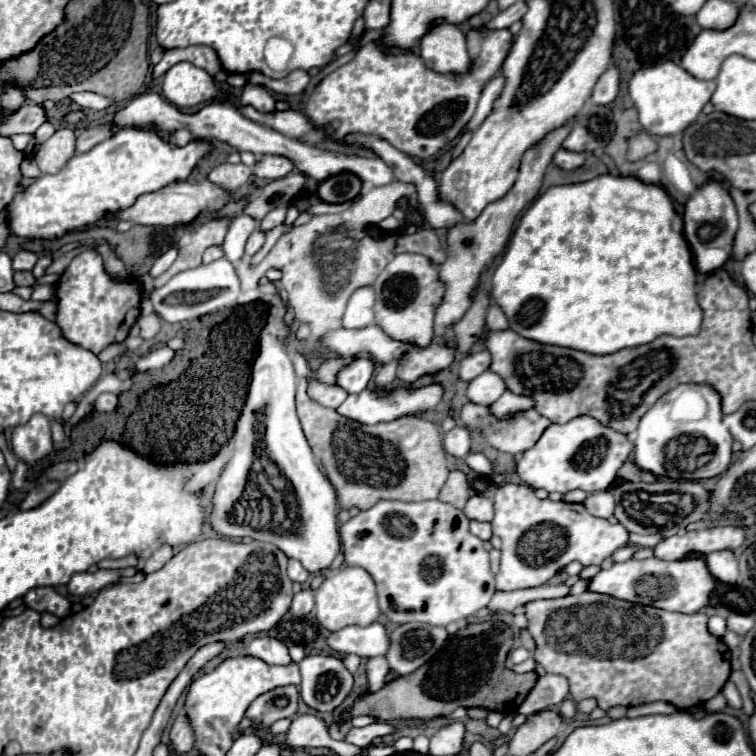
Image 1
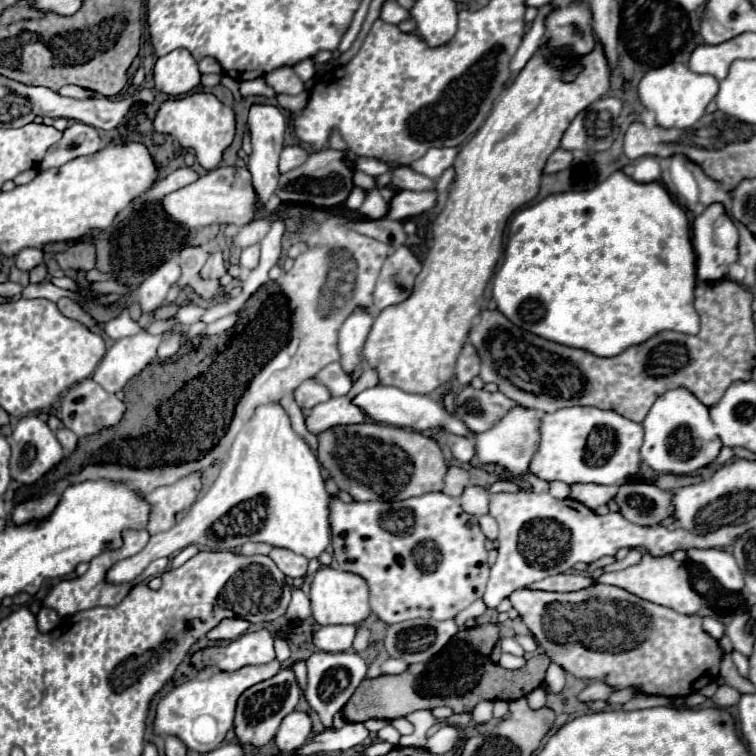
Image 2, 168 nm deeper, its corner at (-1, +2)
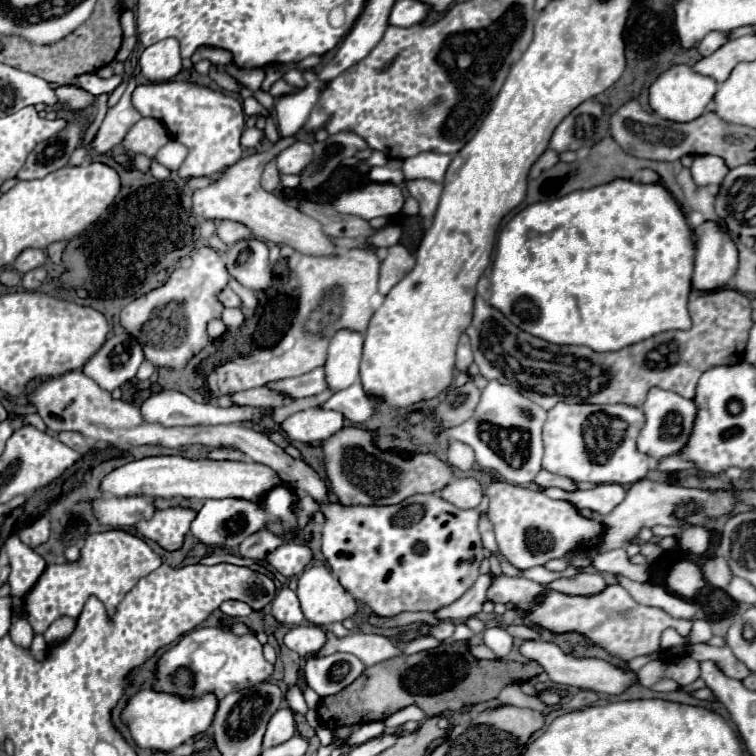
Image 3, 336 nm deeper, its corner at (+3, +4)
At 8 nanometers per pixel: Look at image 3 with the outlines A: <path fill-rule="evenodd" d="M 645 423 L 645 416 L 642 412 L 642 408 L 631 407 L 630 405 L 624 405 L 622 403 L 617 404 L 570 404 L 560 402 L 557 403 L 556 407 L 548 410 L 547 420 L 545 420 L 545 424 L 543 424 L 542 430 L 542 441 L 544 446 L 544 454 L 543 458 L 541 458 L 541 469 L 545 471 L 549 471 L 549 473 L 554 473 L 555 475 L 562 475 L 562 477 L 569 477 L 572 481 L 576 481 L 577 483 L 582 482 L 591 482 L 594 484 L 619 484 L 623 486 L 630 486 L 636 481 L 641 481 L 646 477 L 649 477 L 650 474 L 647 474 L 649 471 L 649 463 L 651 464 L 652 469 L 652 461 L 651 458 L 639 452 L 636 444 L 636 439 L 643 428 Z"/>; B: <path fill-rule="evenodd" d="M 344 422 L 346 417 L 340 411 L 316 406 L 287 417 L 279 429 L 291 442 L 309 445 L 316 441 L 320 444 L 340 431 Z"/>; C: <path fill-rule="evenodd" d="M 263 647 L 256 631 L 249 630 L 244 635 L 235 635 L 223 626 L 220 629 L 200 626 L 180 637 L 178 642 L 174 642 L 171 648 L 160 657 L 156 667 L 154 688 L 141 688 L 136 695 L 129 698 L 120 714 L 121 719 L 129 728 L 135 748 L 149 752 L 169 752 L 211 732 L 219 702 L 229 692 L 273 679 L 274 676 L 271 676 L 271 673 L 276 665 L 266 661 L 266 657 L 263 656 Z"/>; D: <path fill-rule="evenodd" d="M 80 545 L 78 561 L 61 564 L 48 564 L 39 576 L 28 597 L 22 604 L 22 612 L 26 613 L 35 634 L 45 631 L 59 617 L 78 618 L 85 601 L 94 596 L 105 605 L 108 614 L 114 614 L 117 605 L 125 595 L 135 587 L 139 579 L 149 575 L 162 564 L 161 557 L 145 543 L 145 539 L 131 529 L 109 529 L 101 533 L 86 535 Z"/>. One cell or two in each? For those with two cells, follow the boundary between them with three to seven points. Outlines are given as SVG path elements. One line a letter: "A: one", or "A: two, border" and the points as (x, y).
A: one
B: one
C: two, border (153, 688), (165, 692), (173, 692), (184, 697), (197, 696), (211, 691), (220, 699)
D: one

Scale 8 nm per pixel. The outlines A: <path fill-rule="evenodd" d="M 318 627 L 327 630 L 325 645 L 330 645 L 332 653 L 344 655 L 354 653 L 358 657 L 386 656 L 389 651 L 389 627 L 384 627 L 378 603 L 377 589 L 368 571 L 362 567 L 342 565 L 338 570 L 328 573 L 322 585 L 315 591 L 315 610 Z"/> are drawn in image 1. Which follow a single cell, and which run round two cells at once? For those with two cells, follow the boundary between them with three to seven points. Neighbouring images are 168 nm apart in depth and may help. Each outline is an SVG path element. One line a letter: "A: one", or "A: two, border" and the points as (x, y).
A: two, border (380, 620), (375, 620), (365, 626), (344, 626), (328, 633)

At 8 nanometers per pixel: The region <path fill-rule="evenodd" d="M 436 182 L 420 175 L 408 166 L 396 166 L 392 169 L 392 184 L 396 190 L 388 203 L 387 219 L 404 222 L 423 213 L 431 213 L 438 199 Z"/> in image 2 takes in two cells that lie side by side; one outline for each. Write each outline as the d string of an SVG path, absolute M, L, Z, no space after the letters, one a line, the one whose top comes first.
M396 166L392 169L392 184L396 190L430 191L435 190L436 182L420 175L408 166Z
M398 190L388 203L387 219L404 222L423 213L431 213L438 199L436 190Z

